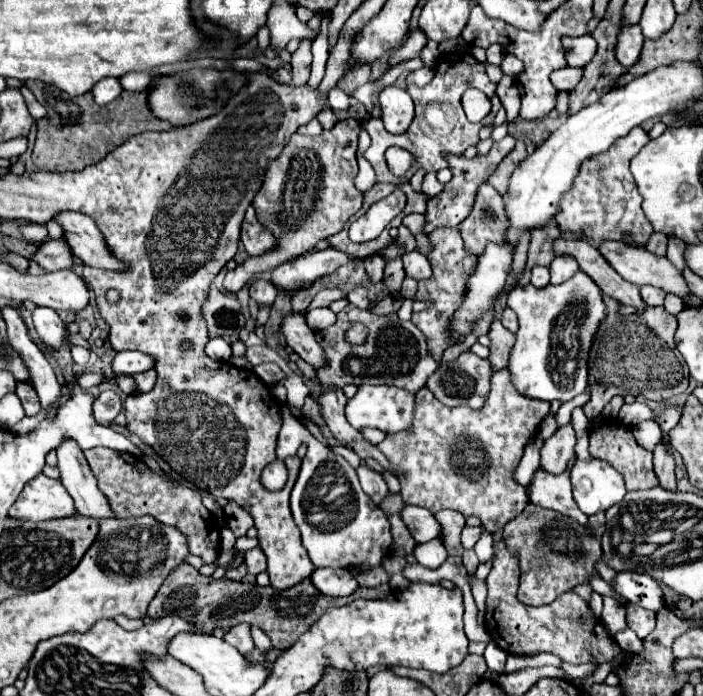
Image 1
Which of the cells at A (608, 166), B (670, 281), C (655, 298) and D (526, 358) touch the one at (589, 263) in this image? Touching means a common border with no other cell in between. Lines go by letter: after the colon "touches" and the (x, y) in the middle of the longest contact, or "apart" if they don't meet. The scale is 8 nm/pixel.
A: touches (589, 241)
B: touches (616, 270)
C: touches (641, 296)
D: touches (592, 280)

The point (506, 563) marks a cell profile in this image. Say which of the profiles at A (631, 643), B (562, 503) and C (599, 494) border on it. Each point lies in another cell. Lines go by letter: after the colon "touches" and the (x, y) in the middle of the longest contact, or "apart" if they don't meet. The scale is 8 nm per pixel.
A: touches (617, 643)
B: apart
C: apart

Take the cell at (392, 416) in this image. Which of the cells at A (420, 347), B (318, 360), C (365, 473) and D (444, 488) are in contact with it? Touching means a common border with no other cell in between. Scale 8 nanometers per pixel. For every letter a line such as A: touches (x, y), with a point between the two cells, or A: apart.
A: touches (388, 385)
B: apart
C: apart
D: touches (411, 420)

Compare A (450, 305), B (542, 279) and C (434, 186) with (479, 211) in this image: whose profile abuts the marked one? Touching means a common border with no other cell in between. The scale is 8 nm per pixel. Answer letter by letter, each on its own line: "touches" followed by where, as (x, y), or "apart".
A: touches (463, 244)
B: apart
C: apart

